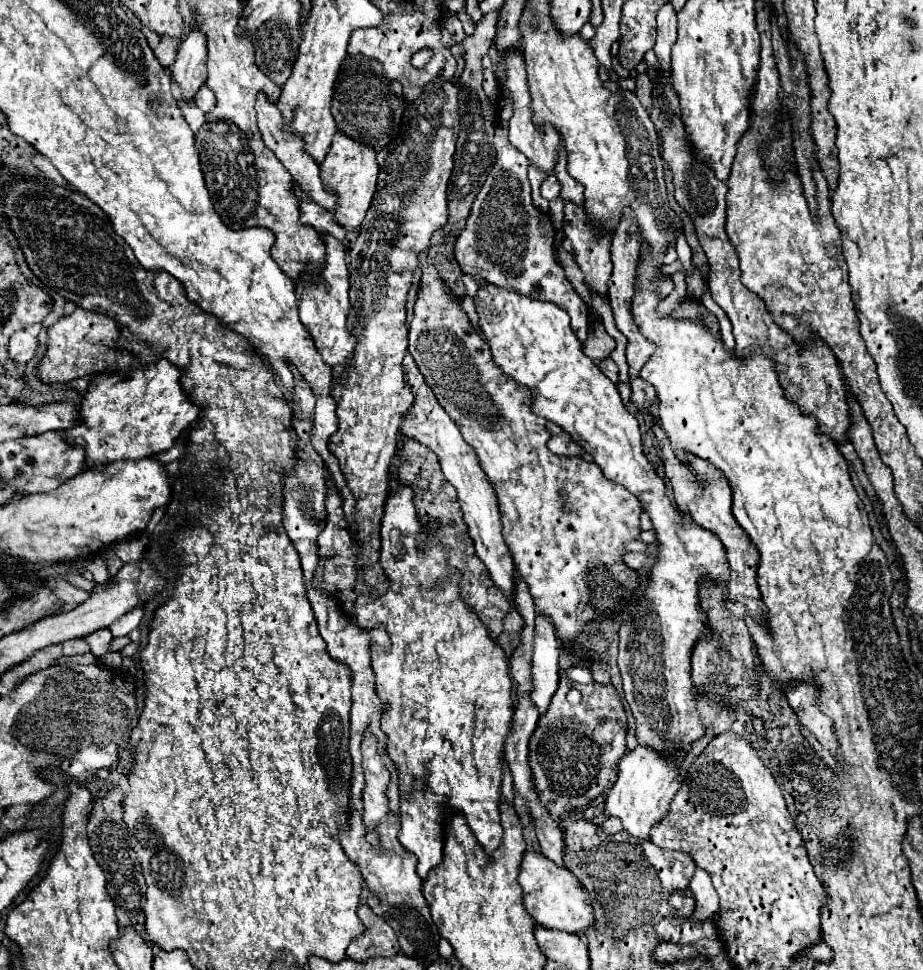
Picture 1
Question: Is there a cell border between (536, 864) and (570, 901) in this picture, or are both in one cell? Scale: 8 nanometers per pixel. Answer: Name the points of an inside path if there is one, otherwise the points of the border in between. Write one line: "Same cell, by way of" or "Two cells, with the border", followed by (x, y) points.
Same cell, by way of (553, 884)

